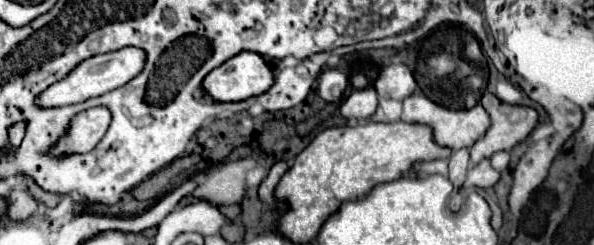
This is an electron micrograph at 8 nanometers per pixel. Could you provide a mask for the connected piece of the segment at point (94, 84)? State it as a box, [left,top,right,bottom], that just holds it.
[39,48,145,108]

